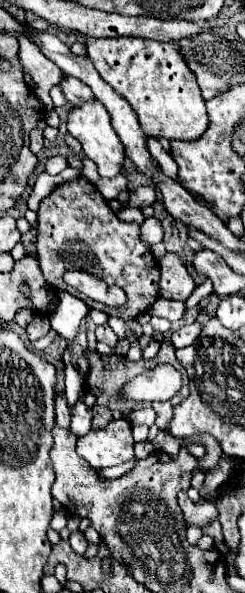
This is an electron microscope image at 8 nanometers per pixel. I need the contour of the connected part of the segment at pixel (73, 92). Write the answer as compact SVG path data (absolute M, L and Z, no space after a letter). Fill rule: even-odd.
M63 76L63 80L57 86L61 88L61 92L69 104L81 104L83 100L93 98L91 88L87 88L81 80L71 78L71 76Z

